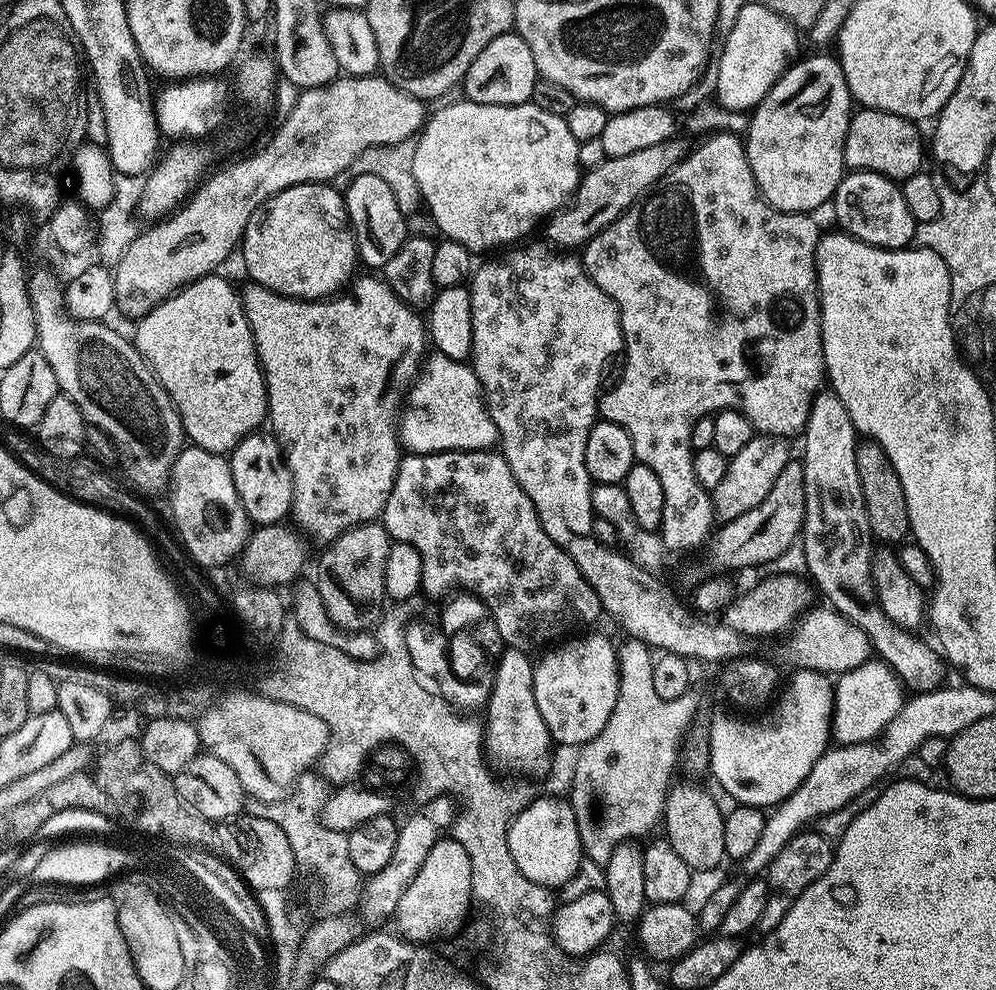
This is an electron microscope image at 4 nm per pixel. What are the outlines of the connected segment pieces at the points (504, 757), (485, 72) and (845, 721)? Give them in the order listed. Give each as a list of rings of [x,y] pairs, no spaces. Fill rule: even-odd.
[[[507,647],[497,659],[495,674],[492,674],[491,696],[485,707],[484,714],[484,755],[485,763],[497,773],[520,772],[524,776],[538,776],[550,766],[550,750],[554,748],[554,741],[549,734],[549,728],[538,711],[533,692],[533,661],[523,649]]]
[[[510,31],[494,38],[494,42],[490,42],[474,62],[470,62],[470,70],[466,70],[462,81],[462,92],[467,99],[479,104],[527,104],[531,101],[537,79],[530,46],[526,46],[515,31]]]
[[[872,658],[854,670],[841,673],[833,693],[833,739],[839,745],[872,740],[893,720],[903,701],[904,690],[900,681],[895,672],[881,660]]]

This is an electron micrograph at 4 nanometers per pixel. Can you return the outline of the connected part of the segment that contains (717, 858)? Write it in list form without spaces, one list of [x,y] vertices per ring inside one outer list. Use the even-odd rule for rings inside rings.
[[[677,783],[668,789],[668,801],[662,817],[663,835],[669,846],[686,862],[693,873],[708,872],[720,863],[725,863],[726,837],[722,835],[725,813],[720,812],[716,800],[704,788],[687,788]]]

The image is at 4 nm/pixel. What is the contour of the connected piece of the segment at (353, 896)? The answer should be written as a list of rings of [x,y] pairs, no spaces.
[[[305,774],[296,779],[296,784],[278,802],[262,802],[261,800],[249,799],[246,804],[247,815],[254,818],[266,818],[266,822],[274,822],[274,826],[280,827],[282,834],[290,841],[290,850],[294,850],[297,869],[304,872],[310,879],[316,880],[320,886],[320,916],[343,916],[348,907],[355,905],[362,891],[362,873],[354,866],[350,858],[350,846],[348,837],[338,830],[330,830],[320,821],[320,807],[324,804],[326,784],[319,775]]]

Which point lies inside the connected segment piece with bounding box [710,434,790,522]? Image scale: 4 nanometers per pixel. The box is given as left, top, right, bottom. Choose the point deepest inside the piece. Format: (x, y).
(750, 473)

